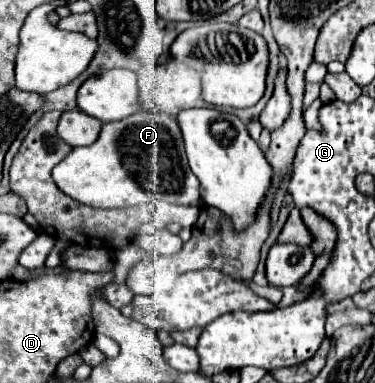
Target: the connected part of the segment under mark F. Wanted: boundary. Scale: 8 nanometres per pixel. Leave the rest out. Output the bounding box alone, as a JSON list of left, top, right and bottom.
[52,110,200,208]

